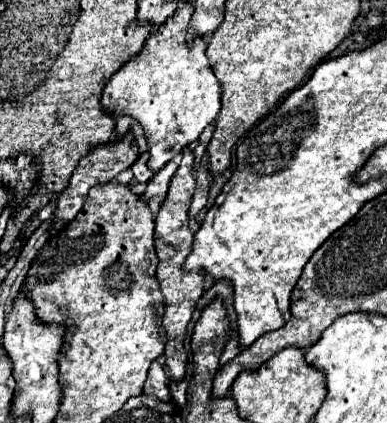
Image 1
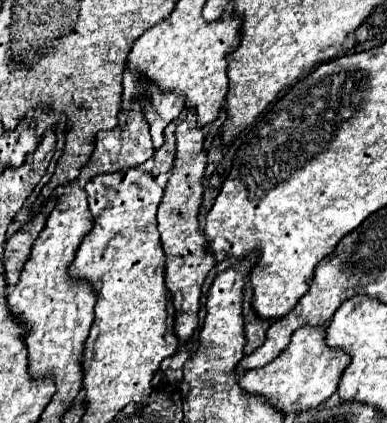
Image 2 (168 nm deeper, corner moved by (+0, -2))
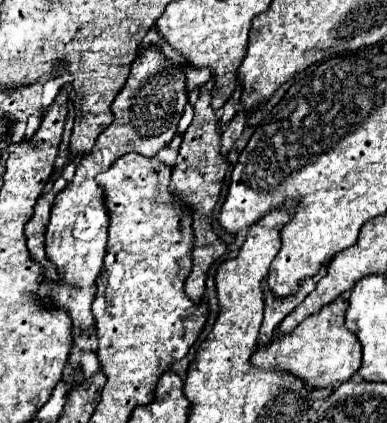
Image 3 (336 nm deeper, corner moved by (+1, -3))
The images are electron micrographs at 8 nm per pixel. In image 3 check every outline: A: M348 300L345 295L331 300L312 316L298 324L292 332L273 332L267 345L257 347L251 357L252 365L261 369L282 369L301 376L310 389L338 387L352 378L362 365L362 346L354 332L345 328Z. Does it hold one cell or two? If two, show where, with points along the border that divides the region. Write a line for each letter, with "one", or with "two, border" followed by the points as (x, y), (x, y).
A: one

